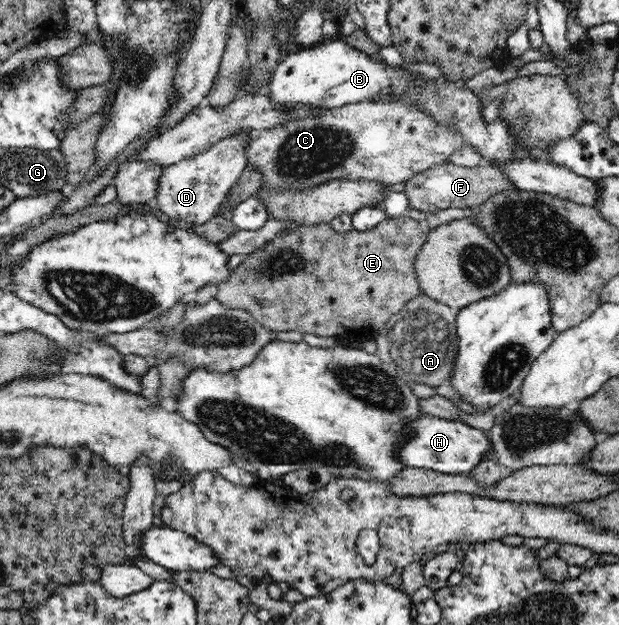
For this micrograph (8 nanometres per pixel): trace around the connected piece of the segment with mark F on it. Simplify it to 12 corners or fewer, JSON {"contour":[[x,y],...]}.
{"contour":[[444,162],[409,178],[410,208],[473,208],[514,186],[498,167]]}

